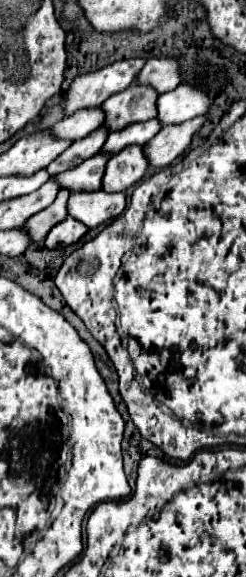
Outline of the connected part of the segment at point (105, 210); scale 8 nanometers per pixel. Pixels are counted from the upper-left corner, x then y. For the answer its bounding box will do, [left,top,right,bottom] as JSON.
[68,193,126,229]

